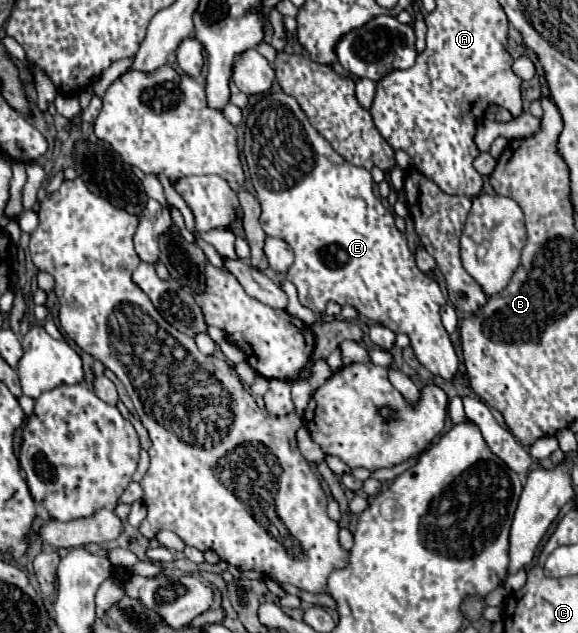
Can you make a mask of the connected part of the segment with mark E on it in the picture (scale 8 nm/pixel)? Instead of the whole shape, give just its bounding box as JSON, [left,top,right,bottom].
[244,91,458,379]

